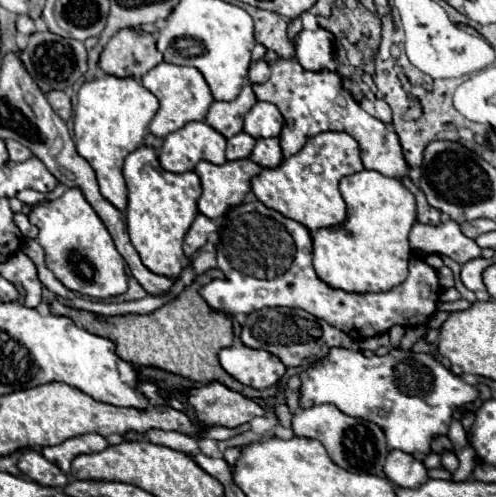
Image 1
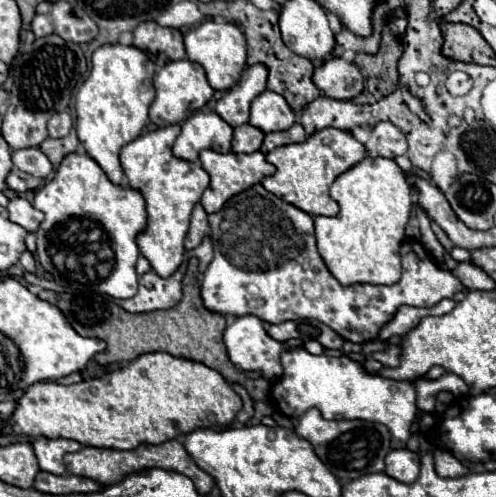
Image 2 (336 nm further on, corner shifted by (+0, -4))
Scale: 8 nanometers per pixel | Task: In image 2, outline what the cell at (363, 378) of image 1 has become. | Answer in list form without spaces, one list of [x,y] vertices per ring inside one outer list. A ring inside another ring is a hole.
[[[291,348],[281,352],[279,356],[281,366],[283,366],[283,376],[277,380],[271,388],[271,396],[277,402],[277,408],[289,416],[289,418],[299,418],[307,408],[319,408],[323,418],[327,420],[367,420],[367,422],[381,422],[389,428],[391,432],[391,448],[405,448],[407,438],[409,438],[409,428],[417,416],[417,406],[415,406],[415,388],[411,382],[393,382],[389,378],[383,378],[379,374],[369,374],[365,370],[363,360],[351,360],[349,356],[333,358],[327,354],[313,356],[305,348]]]

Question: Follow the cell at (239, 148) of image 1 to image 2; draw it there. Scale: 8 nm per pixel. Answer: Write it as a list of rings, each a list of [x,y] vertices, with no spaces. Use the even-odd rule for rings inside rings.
[[[241,124],[233,134],[233,152],[235,154],[251,154],[257,152],[263,144],[263,132],[251,124]]]

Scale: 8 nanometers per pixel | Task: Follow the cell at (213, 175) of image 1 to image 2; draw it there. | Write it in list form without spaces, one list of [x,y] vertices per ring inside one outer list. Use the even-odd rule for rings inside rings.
[[[203,150],[199,154],[199,160],[201,160],[203,168],[207,170],[207,174],[211,176],[211,184],[207,186],[207,190],[203,192],[203,198],[201,198],[201,204],[203,204],[207,214],[219,212],[231,196],[235,196],[235,194],[259,184],[263,178],[275,174],[275,166],[265,160],[263,152],[253,152],[253,154],[227,152],[227,154],[221,154],[221,152],[215,152],[215,150]]]

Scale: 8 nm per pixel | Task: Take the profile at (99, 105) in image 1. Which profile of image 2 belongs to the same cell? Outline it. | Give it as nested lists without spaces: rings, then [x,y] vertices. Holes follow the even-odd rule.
[[[103,44],[95,50],[91,74],[77,92],[77,136],[113,184],[123,182],[119,150],[135,140],[149,120],[147,112],[155,98],[153,74],[155,64],[143,50],[123,44]]]

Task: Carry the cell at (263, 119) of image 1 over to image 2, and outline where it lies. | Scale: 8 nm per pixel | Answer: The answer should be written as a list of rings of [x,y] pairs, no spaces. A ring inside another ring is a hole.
[[[265,90],[251,102],[249,124],[257,126],[265,134],[287,130],[291,128],[291,124],[295,124],[295,112],[289,108],[281,94]]]

